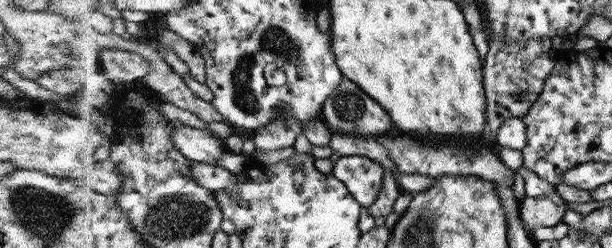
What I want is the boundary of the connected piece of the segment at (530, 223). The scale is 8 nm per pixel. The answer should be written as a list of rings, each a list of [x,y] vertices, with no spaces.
[[[556,186],[551,194],[538,197],[526,196],[520,201],[519,218],[527,231],[556,226],[563,222],[568,206],[555,188]]]

